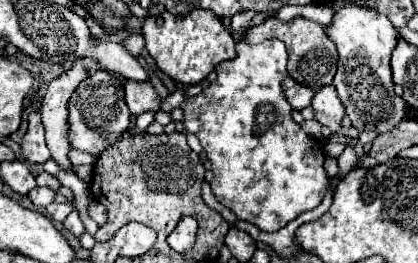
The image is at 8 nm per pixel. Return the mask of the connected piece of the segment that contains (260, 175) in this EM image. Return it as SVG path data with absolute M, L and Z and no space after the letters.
M275 38L255 46L247 40L241 40L235 44L235 50L237 56L233 60L225 60L215 68L217 80L211 82L205 92L187 98L181 104L185 114L183 124L187 132L193 132L199 138L203 150L209 156L211 170L215 174L211 188L217 200L233 210L237 218L247 220L265 232L277 232L301 212L313 210L321 204L329 186L329 176L323 168L325 152L319 142L305 134L303 128L291 118L293 108L289 102L285 102L285 94L281 94L281 82L289 76L285 44Z

